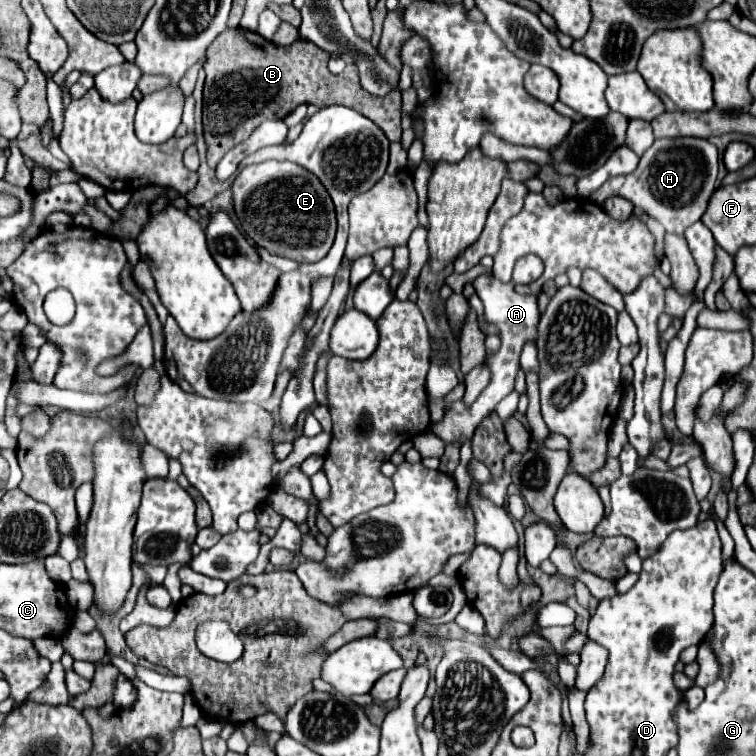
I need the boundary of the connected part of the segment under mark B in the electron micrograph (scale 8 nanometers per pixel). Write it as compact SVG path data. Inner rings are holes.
M235 28L225 30L215 38L215 42L207 50L207 62L203 66L207 80L203 90L203 128L205 128L205 142L207 142L207 160L209 166L217 166L217 162L231 150L235 144L247 140L251 132L265 120L283 120L291 114L299 104L315 104L317 108L327 108L331 104L343 104L353 108L373 120L389 138L389 142L401 140L401 94L391 92L387 98L375 98L365 94L359 84L357 66L351 64L351 76L335 76L327 68L327 52L307 40L297 40L289 48L279 48L273 42L261 38L255 32Z

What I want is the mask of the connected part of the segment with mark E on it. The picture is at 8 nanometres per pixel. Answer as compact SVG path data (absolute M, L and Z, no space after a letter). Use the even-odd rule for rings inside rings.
M267 160L239 170L233 186L235 214L243 232L275 256L297 262L319 262L335 238L335 208L325 186L299 164Z

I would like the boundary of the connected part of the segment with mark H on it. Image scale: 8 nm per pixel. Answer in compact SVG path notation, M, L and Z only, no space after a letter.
M659 138L641 156L635 172L609 178L591 194L595 204L603 204L609 196L623 196L635 206L657 218L667 232L683 234L687 226L697 222L715 190L719 154L717 148L703 138Z

